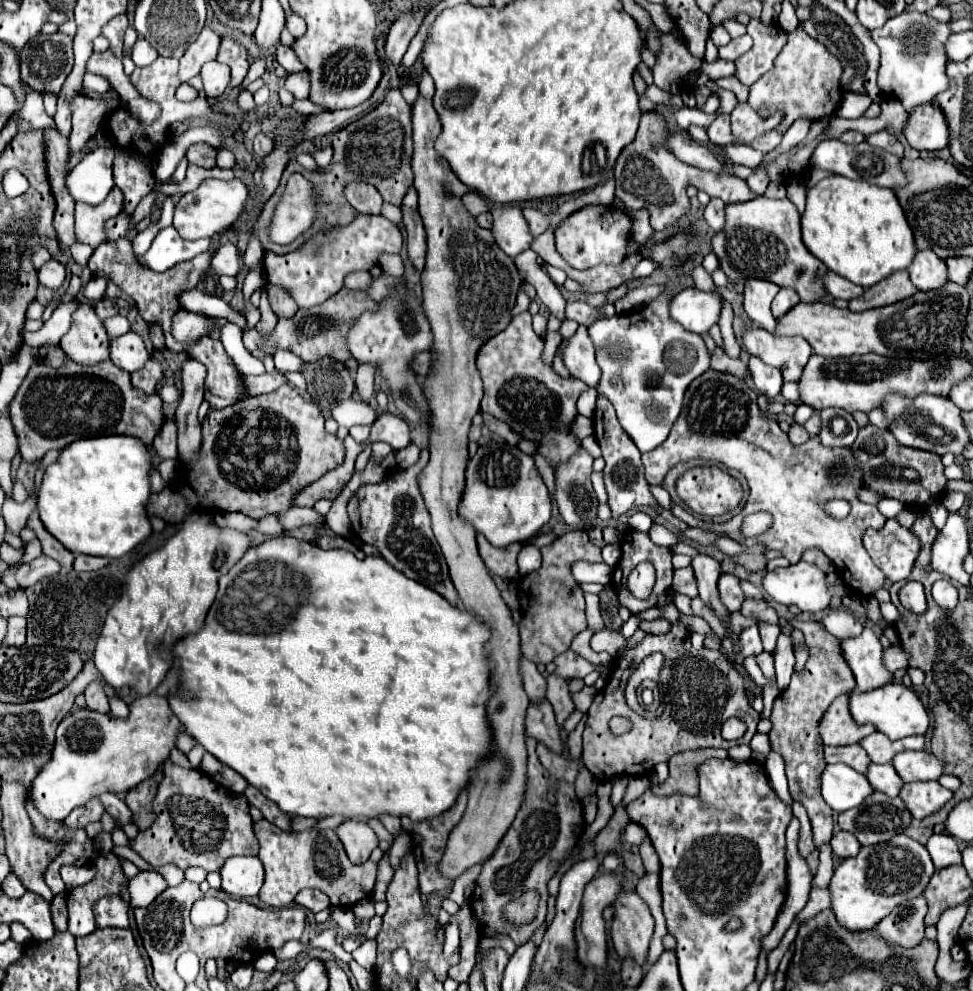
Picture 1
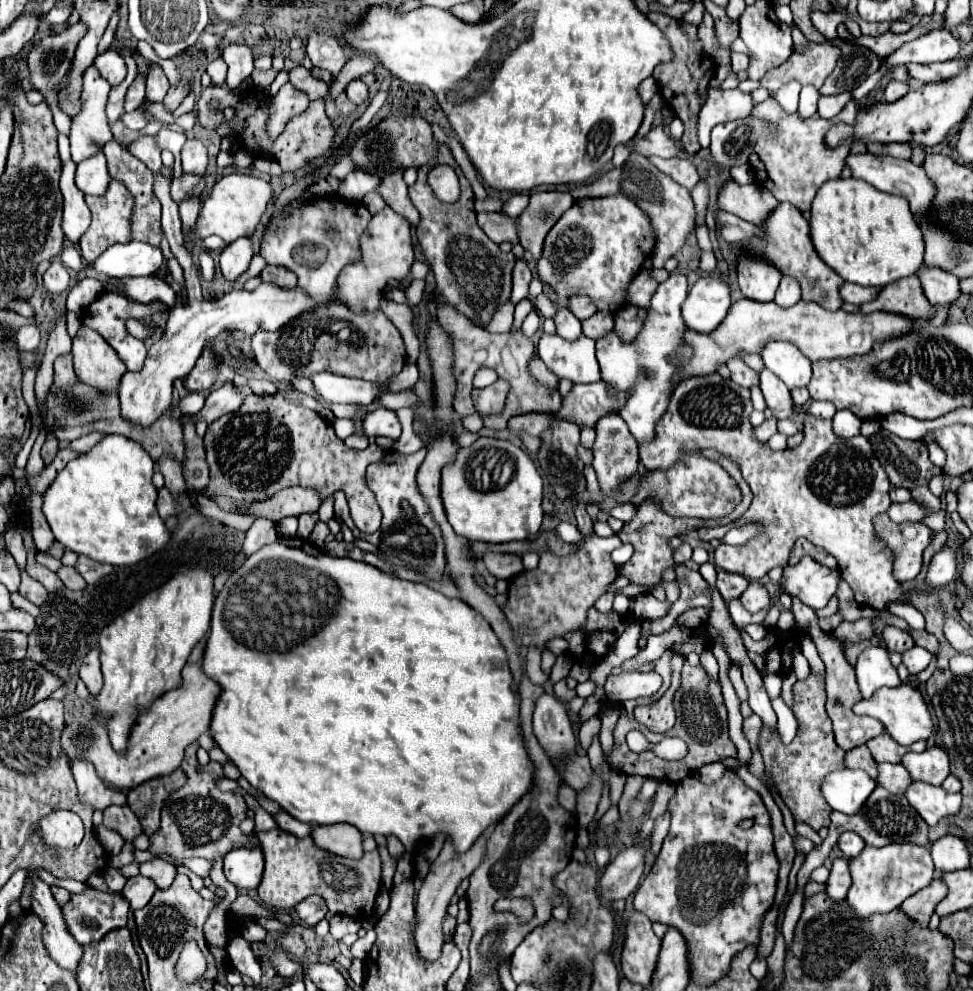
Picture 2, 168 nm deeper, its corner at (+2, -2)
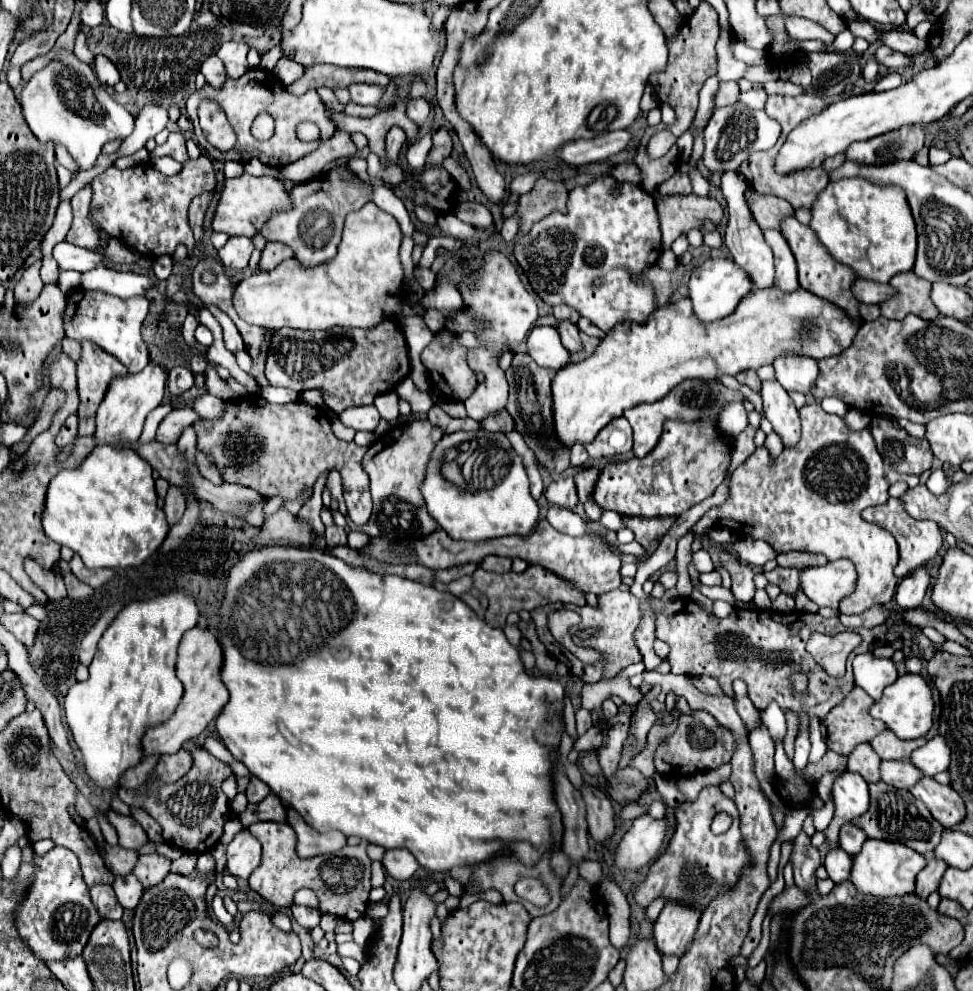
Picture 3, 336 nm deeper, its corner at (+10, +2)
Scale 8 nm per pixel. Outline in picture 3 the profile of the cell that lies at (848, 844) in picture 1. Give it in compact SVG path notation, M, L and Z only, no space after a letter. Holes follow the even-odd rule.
M844 824L840 828L840 848L844 848L850 856L856 856L862 850L862 844L868 840L864 830L860 830L854 824Z

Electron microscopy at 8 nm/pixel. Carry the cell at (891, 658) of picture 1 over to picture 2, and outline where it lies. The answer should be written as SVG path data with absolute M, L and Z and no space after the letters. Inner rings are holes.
M914 646L906 652L902 652L902 664L908 668L910 674L922 672L930 664L930 660L932 660L932 654L920 646Z

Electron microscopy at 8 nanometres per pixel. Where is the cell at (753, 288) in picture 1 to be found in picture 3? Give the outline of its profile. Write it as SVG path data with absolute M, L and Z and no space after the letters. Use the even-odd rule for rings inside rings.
M724 172L722 174L722 194L728 202L728 226L726 226L726 238L724 244L728 246L732 258L736 264L740 264L752 278L754 288L770 288L774 284L774 258L772 258L772 250L770 246L764 242L764 234L760 230L760 226L756 224L750 208L744 202L744 190L746 190L746 180L740 172ZM740 186L740 188L736 188Z

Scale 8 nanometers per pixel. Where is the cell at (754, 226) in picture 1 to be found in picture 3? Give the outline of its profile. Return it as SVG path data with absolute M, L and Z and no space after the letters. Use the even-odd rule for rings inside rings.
M788 216L782 224L782 234L784 238L788 240L792 252L794 252L794 258L796 258L796 264L798 264L798 280L800 280L800 286L832 304L836 304L838 308L842 308L846 314L850 314L854 320L860 320L860 314L858 314L858 304L860 300L856 300L856 296L852 294L852 284L858 280L858 276L852 272L852 268L844 266L844 264L838 264L822 246L820 242L816 242L816 234L812 232L812 228L800 224L796 218Z

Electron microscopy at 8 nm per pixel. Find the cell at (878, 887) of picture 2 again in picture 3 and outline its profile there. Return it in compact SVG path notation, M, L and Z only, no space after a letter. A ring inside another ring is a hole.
M866 840L860 854L854 856L852 876L856 890L862 894L872 896L900 896L914 892L916 874L926 866L926 858L922 854L916 854L912 848L900 844L900 842L886 842L886 840Z

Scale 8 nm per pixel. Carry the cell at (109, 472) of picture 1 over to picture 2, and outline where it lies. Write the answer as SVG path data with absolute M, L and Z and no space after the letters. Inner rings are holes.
M118 434L104 436L92 450L70 460L44 492L42 512L54 538L76 554L112 566L130 566L160 550L170 532L156 512L152 472L154 460L138 442Z

